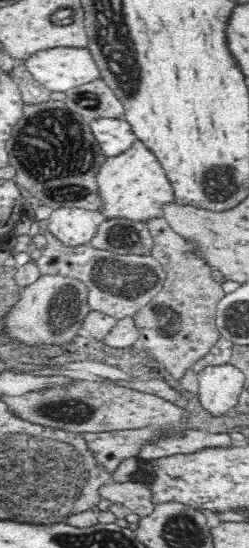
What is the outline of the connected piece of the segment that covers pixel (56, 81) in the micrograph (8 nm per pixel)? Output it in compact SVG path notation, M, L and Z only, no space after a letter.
M57 47L38 52L22 64L36 81L52 92L68 92L101 78L87 48Z

